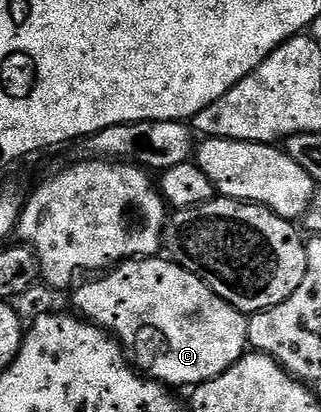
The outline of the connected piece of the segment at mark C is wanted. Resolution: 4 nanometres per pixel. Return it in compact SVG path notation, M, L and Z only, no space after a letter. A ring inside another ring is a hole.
M168 257L135 258L85 281L72 291L72 309L86 322L111 332L121 343L122 351L130 363L154 382L170 388L192 388L227 372L227 368L231 368L247 353L249 318L227 304L227 300L223 300L203 280L199 280L199 276L187 272Z

